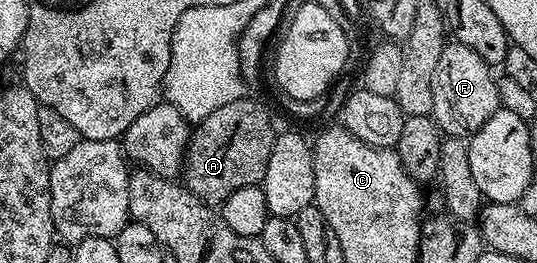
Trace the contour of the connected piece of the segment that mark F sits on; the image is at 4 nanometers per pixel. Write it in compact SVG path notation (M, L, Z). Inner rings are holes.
M457 41L447 42L446 48L440 53L440 61L436 64L436 75L432 81L432 105L434 106L432 118L443 136L469 140L470 136L475 135L484 125L484 121L492 117L492 113L500 110L498 80L495 72L490 71L493 71L491 64L485 63L477 53L472 53L468 45Z

